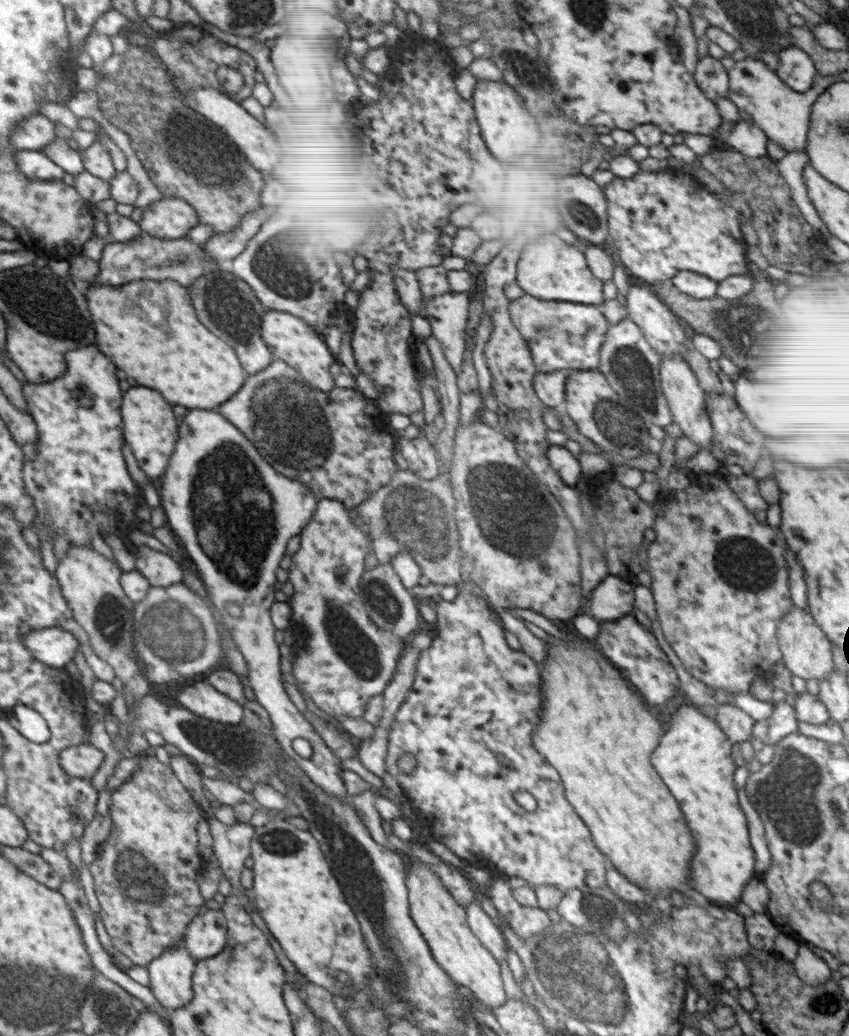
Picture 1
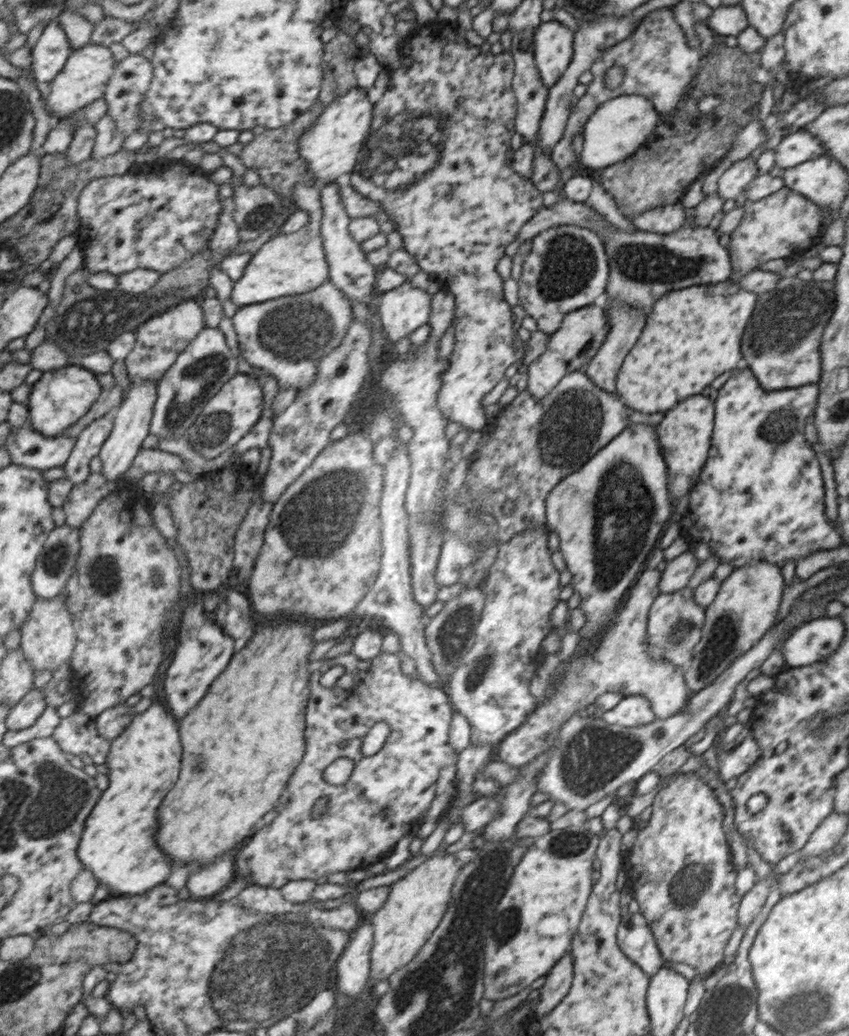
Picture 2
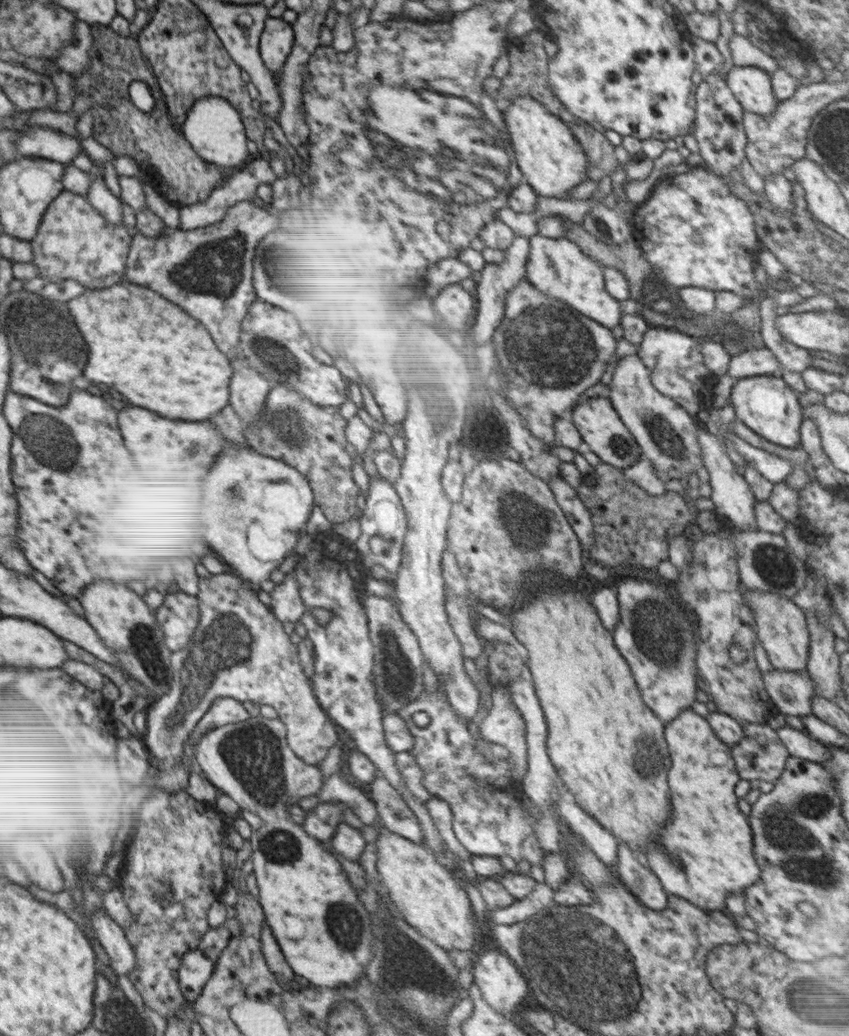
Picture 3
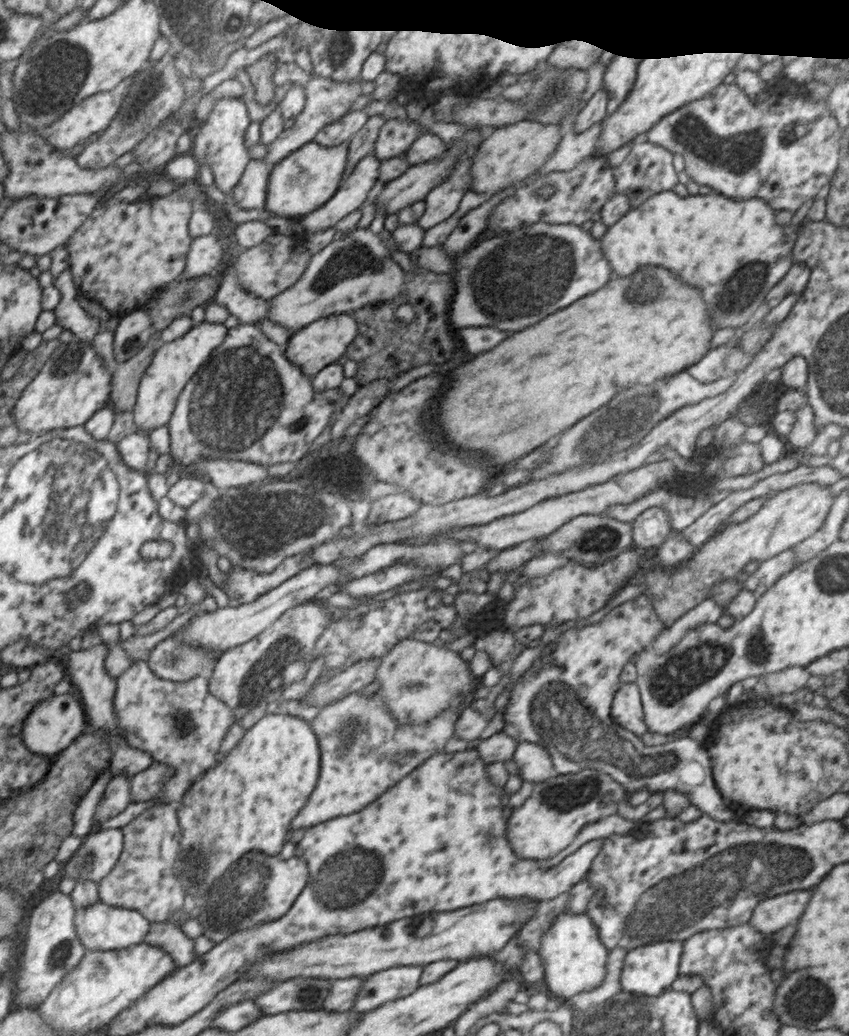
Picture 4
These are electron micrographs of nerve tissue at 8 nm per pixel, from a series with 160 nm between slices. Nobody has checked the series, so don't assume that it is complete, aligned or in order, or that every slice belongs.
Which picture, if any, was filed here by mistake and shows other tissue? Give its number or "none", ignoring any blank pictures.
none

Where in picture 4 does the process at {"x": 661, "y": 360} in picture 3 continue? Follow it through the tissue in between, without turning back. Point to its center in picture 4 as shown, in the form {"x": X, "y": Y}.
{"x": 265, "y": 269}

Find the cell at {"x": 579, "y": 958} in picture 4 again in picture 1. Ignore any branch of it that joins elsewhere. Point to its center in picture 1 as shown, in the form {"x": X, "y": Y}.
{"x": 54, "y": 647}

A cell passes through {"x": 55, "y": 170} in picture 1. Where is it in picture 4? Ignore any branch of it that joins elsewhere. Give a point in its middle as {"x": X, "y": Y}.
{"x": 100, "y": 927}

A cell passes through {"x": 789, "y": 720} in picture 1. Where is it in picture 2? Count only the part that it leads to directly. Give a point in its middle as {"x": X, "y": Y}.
{"x": 75, "y": 736}

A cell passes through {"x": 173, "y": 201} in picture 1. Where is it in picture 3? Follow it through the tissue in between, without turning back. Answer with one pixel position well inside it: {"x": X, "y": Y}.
{"x": 244, "y": 185}

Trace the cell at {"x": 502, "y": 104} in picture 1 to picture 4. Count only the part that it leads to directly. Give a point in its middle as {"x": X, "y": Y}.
{"x": 73, "y": 383}

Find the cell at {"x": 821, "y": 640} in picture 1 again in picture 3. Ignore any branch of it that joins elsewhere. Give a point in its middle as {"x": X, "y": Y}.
{"x": 782, "y": 628}

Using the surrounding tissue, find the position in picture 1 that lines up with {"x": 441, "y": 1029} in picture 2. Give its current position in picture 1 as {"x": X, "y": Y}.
{"x": 414, "y": 1030}

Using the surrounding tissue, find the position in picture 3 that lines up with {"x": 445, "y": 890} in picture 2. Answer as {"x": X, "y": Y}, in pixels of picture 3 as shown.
{"x": 400, "y": 886}

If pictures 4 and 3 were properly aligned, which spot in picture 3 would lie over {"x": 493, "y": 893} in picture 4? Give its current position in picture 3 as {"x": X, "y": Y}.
{"x": 54, "y": 581}

